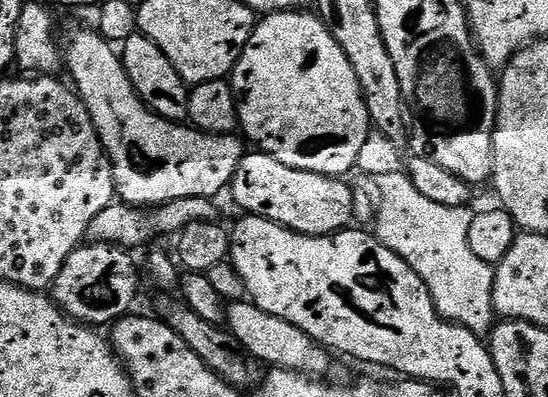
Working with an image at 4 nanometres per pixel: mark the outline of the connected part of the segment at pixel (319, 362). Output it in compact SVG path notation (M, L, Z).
M249 300L235 301L227 304L224 309L224 321L230 334L250 353L262 362L263 366L276 369L291 369L293 373L305 373L307 375L326 375L330 369L331 354L322 345L318 345L311 337L304 335L300 327L292 327L284 319L276 315L268 315L259 305Z

